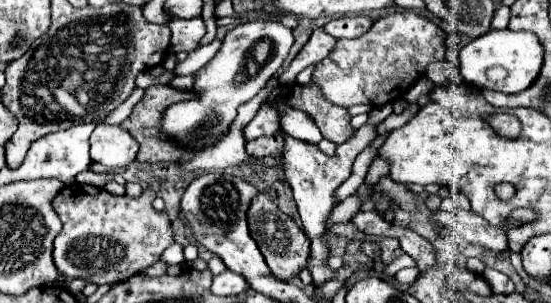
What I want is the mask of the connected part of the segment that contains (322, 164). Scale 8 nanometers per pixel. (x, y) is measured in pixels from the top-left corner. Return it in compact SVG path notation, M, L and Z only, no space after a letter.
M387 103L383 107L375 107L369 113L367 123L355 131L355 135L349 139L349 143L343 143L337 147L337 157L329 157L321 153L315 145L305 141L295 141L293 137L285 135L285 153L283 153L283 171L287 175L287 181L295 193L297 211L303 221L303 231L311 239L311 257L309 257L309 271L313 275L313 287L321 287L325 281L335 277L335 271L327 265L329 259L329 247L327 247L327 221L337 205L335 189L351 175L351 165L355 157L377 137L377 125L387 119L393 113L393 105Z

